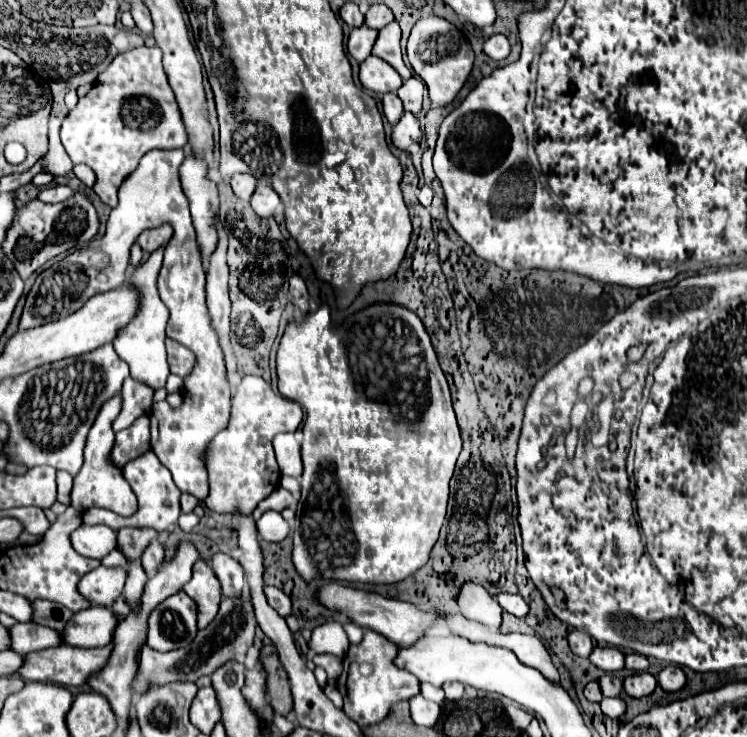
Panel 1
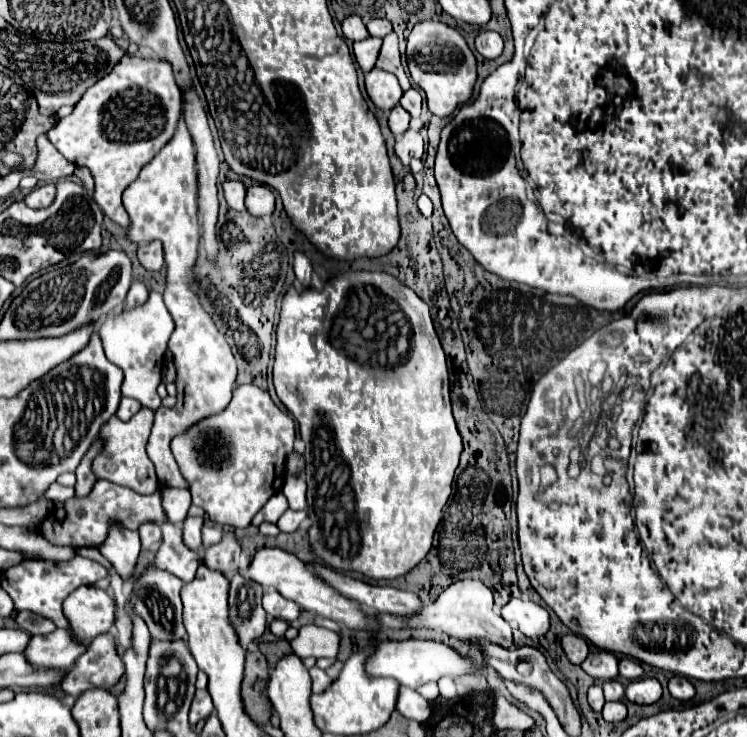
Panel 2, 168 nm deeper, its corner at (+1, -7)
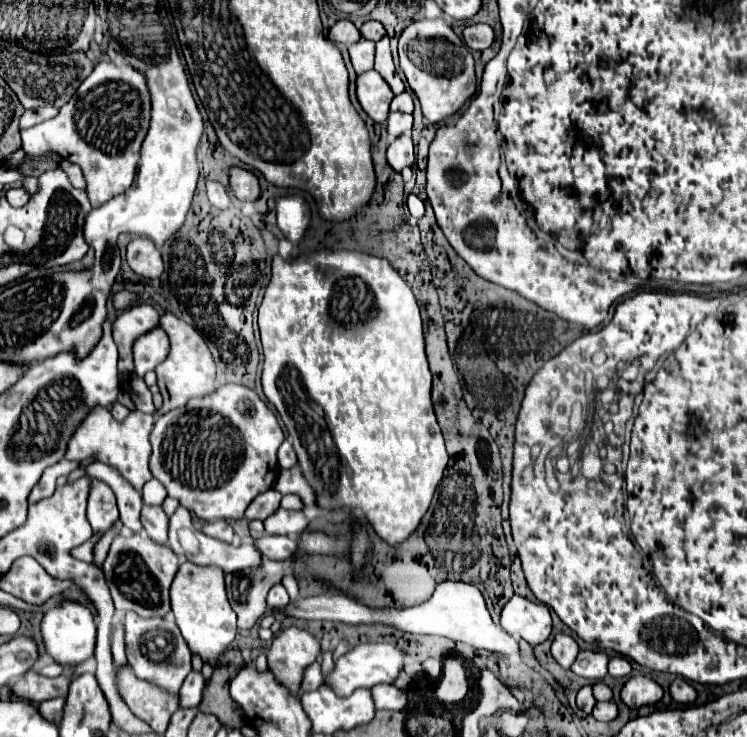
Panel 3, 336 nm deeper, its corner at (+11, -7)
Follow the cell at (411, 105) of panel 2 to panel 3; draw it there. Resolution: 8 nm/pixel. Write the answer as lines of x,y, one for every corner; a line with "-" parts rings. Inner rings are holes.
403,92
403,94
399,94
399,96
395,96
393,98
393,102
391,102
391,110
393,112
402,112
402,113
413,113
413,98
409,92

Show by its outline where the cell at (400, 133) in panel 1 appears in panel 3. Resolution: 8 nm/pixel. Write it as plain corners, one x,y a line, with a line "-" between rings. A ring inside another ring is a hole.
409,134
399,136
397,140
393,140
387,148
387,162
395,172
401,172
407,166
413,166
417,162
415,150
413,150
413,140

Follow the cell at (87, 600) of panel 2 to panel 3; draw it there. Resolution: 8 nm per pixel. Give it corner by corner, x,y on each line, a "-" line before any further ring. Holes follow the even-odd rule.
63,602
61,606
55,606
45,612
41,622
41,636
47,654
61,666
77,668
81,662
85,662
89,656
93,656
95,650
95,622
91,612
75,602

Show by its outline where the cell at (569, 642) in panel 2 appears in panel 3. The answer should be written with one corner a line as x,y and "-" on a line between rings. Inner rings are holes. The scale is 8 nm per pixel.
567,634
555,636
553,646
551,646
551,654
563,668
571,668
573,660
577,658
577,652
579,652
579,646
571,636
567,636

